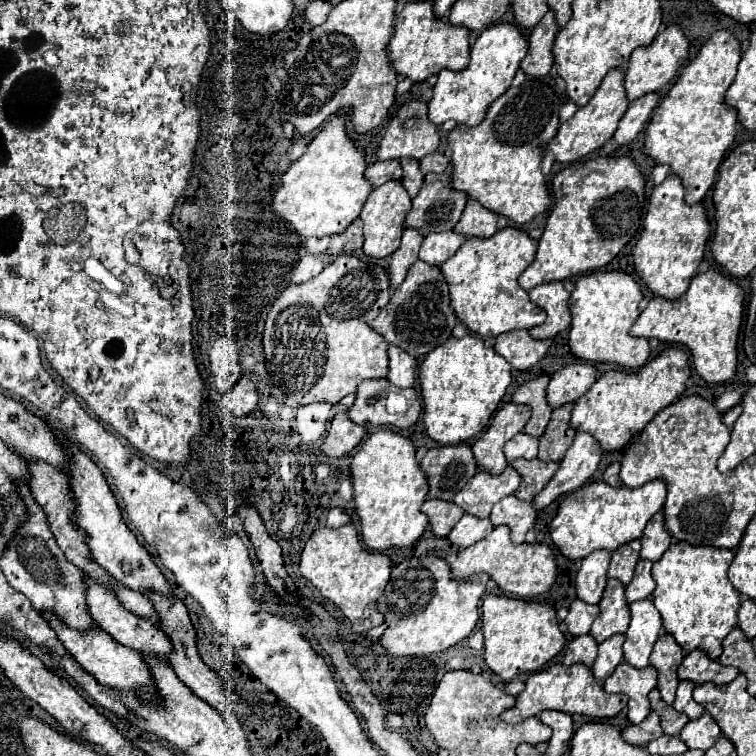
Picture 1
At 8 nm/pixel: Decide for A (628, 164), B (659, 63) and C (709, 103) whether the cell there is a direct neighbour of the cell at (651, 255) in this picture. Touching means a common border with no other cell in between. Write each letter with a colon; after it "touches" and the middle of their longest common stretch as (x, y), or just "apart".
A: touches (644, 217)
B: apart
C: touches (685, 189)

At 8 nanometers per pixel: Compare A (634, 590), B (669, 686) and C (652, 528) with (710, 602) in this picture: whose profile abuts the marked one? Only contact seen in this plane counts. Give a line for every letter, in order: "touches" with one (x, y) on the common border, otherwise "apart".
A: touches (653, 579)
B: touches (676, 640)
C: touches (664, 552)

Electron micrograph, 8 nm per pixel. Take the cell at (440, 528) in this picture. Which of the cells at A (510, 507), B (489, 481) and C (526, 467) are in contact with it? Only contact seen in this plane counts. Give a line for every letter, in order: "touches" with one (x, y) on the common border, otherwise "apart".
A: apart
B: touches (459, 506)
C: apart

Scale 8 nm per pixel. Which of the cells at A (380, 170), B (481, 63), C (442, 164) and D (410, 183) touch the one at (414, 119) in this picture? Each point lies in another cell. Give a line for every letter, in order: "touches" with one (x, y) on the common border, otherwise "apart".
A: touches (389, 159)
B: touches (429, 117)
C: touches (428, 154)
D: touches (410, 157)

